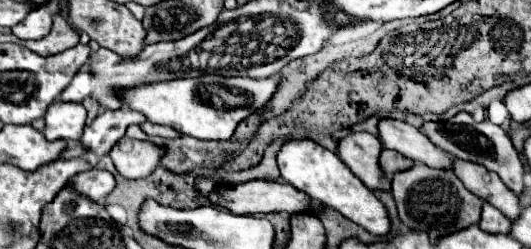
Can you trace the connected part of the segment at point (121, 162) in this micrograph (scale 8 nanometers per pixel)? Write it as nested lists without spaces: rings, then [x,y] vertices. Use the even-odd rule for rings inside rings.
[[[122,137],[116,147],[112,147],[110,157],[120,175],[126,179],[140,179],[150,175],[164,155],[162,147],[152,145],[150,141],[136,141],[130,137]]]

